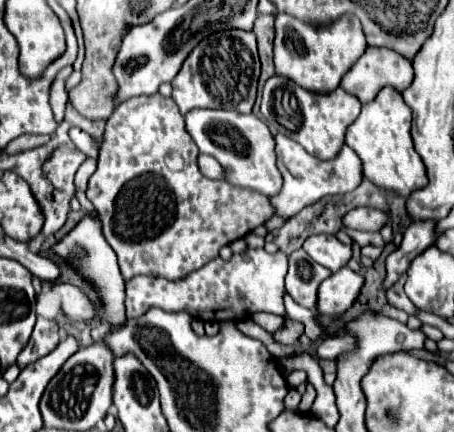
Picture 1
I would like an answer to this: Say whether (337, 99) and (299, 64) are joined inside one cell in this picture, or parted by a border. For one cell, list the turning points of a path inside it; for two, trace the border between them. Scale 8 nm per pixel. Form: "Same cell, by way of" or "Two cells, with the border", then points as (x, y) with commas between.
Two cells, with the border (276, 74), (281, 74), (293, 80), (296, 84), (302, 85), (302, 88), (314, 92), (324, 93), (339, 87)

